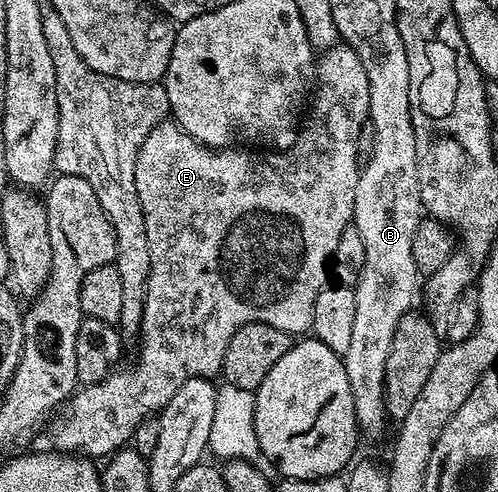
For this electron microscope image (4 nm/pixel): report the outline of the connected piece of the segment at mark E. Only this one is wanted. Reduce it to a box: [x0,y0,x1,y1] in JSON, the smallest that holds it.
[51,42,369,458]

